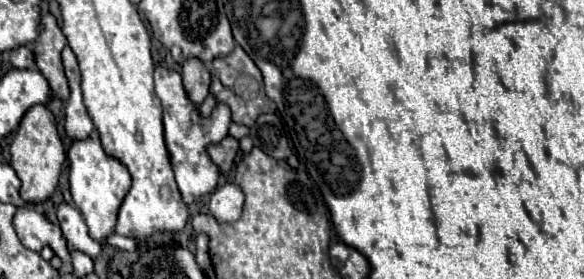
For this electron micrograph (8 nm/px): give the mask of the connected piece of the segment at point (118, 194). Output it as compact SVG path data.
M97 131L91 133L87 139L73 141L67 155L69 155L69 185L73 201L85 217L91 237L103 241L109 233L113 233L117 209L131 187L129 169L119 159L105 153Z

